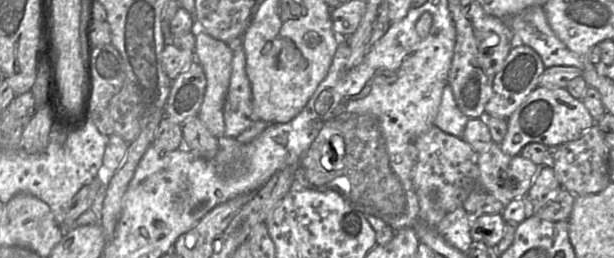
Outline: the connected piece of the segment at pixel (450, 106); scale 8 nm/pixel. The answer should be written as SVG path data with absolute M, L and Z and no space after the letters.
M449 84L443 89L435 126L447 134L462 138L469 117L458 108Z

